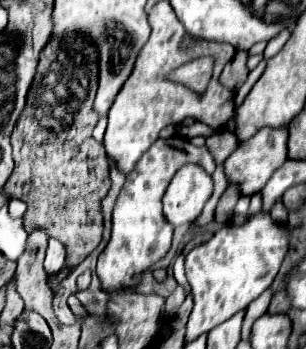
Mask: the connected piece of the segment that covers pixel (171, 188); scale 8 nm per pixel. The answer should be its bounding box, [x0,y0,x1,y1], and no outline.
[164,165,214,225]

